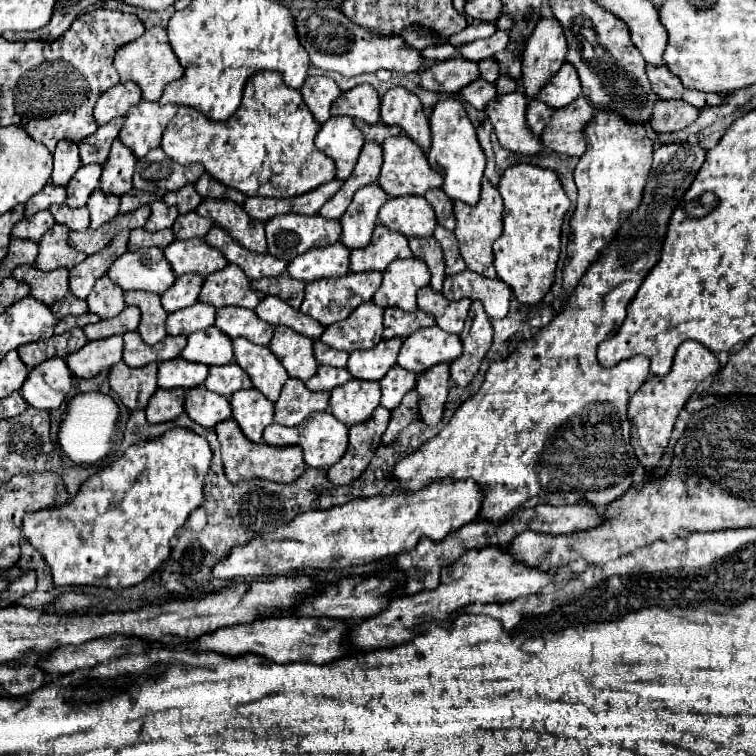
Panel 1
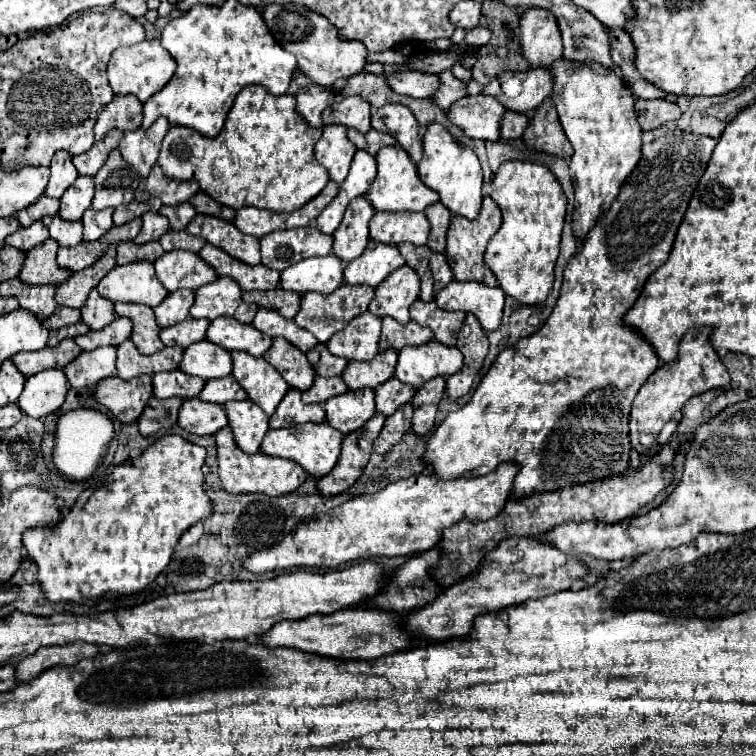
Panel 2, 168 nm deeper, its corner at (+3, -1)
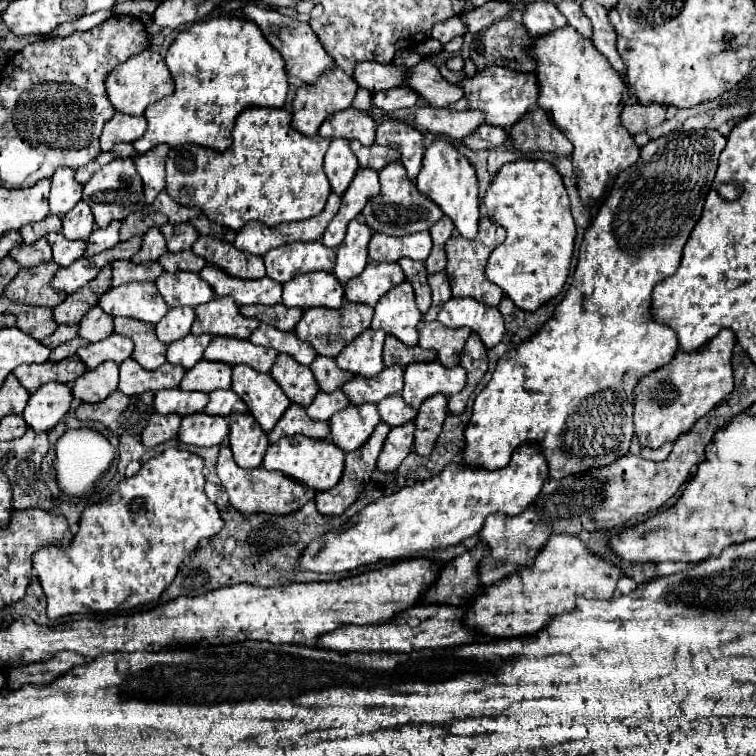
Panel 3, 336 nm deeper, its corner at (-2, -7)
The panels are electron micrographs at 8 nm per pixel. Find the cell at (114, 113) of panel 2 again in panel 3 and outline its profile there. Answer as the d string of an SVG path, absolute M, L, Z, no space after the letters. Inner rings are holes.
M116 112L114 118L110 118L104 124L102 136L100 136L100 148L112 150L118 142L136 142L146 132L146 118L144 116L130 116Z

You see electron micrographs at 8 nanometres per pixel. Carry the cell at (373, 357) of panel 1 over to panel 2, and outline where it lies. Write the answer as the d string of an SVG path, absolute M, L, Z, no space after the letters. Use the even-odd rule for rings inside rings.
M389 348L385 352L379 352L369 362L349 362L341 378L345 380L349 390L375 388L393 376L395 364L397 364L397 352Z

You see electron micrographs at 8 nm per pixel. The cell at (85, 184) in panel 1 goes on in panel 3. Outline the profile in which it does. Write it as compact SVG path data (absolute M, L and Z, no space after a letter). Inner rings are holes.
M80 200L62 220L64 224L64 230L62 234L68 238L68 240L86 240L92 230L96 228L96 222L94 222L94 216L92 216L92 210L90 206Z

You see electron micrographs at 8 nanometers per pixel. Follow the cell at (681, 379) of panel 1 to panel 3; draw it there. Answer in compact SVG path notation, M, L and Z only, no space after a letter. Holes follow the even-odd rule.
M720 330L702 348L684 354L678 352L670 364L644 376L634 388L634 432L640 446L660 448L668 440L676 440L680 434L690 430L690 426L704 414L708 414L716 404L720 404L734 390L732 378L732 348L736 344L732 330Z

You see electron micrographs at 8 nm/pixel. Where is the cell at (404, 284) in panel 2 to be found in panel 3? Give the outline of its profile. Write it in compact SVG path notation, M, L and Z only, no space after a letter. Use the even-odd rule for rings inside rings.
M402 282L388 290L374 308L372 328L384 330L386 334L396 336L408 346L418 344L416 324L422 320L422 314L414 300L414 288L410 282Z

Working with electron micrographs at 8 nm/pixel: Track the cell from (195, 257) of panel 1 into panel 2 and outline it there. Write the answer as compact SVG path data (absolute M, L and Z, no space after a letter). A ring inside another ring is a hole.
M183 250L163 254L155 264L155 274L167 292L175 292L179 288L197 290L217 278L213 268L209 268L199 254Z

